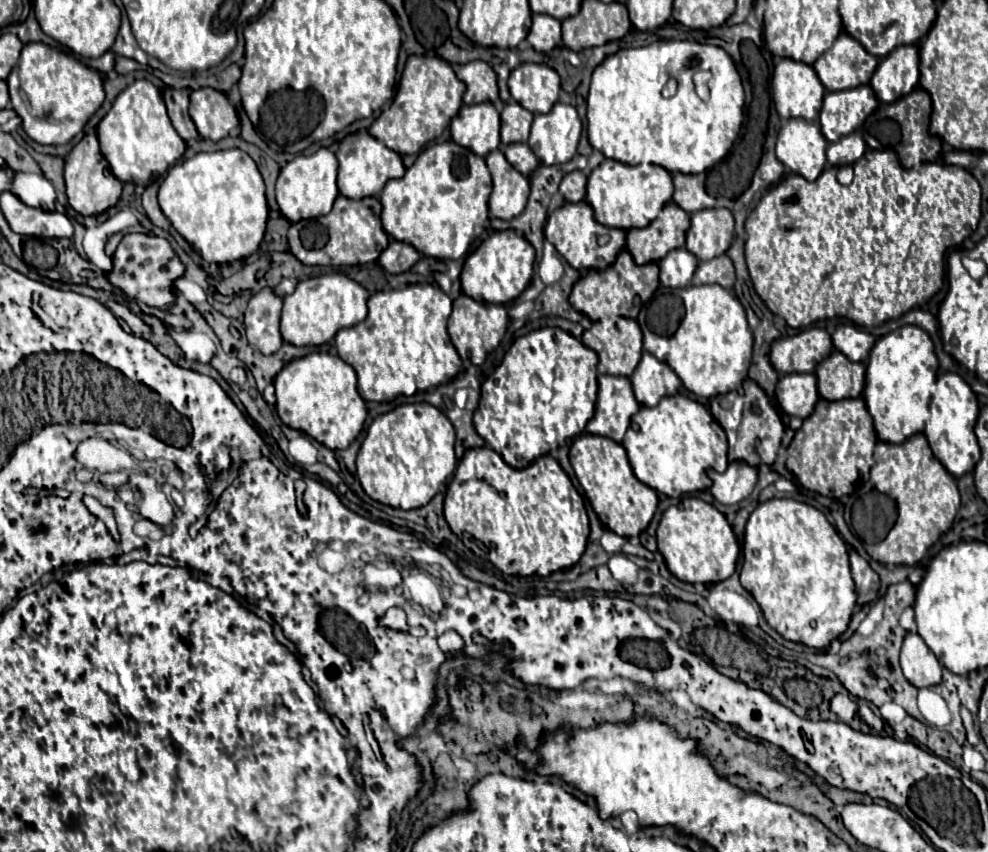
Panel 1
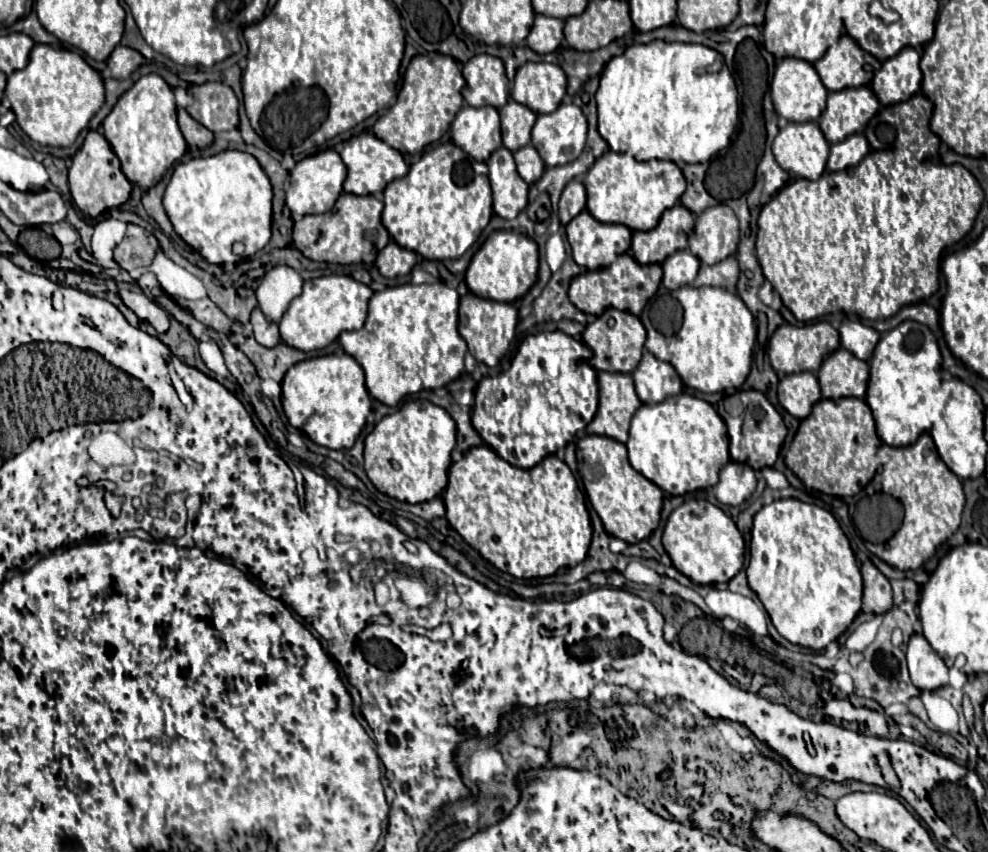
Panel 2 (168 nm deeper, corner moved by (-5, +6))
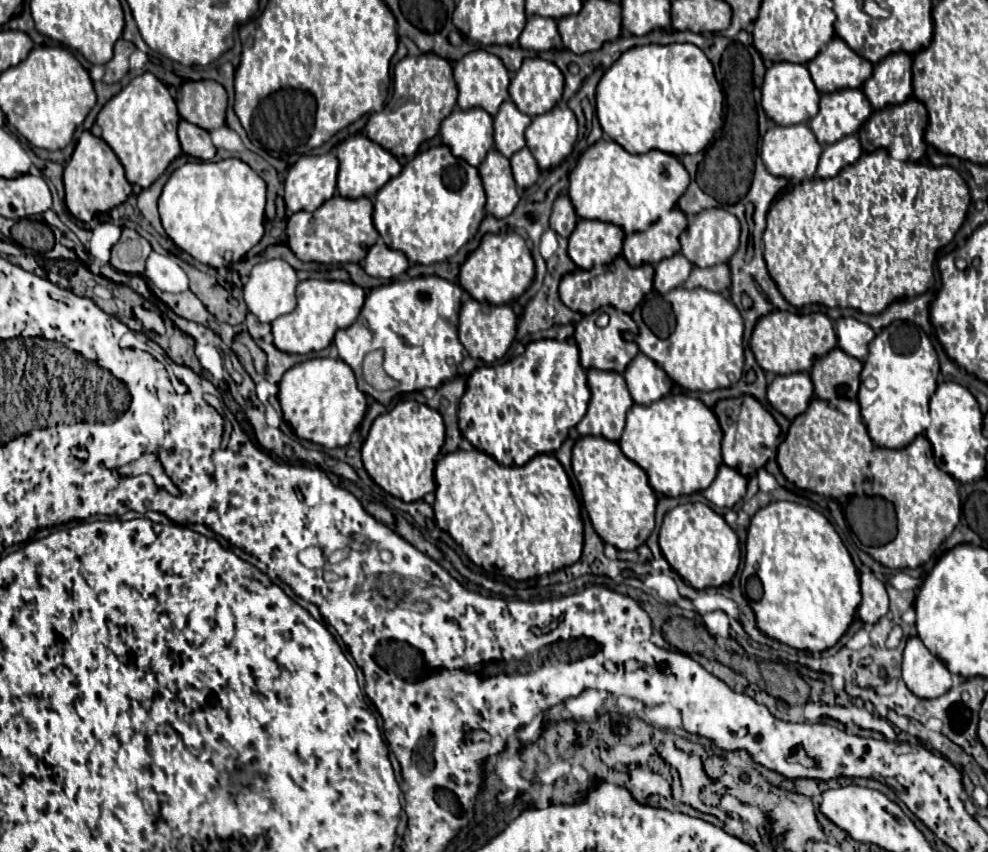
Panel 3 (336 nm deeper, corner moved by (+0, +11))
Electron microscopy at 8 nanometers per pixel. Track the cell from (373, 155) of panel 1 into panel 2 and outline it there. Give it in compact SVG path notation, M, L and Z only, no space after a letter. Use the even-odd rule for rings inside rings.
M361 132L359 136L353 136L351 140L343 142L339 154L341 154L343 162L347 164L347 178L343 182L343 190L349 194L367 196L367 194L383 192L389 182L407 174L407 164L403 160L403 156L371 132Z

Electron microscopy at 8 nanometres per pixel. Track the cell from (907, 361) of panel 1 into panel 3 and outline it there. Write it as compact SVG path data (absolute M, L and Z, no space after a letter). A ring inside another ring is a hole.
M894 321L884 327L876 339L872 339L870 353L864 361L864 369L860 373L860 393L858 403L862 409L864 423L872 441L880 447L900 449L912 443L918 435L922 435L930 423L930 395L936 391L940 367L936 351L928 339L928 335L914 323ZM874 379L876 387L868 389L866 381Z

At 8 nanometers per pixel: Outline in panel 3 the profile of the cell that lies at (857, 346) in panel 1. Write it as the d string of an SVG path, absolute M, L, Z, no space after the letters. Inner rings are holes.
M840 317L836 321L836 337L842 351L862 361L868 355L868 345L874 339L874 331L870 325L860 323L852 317Z

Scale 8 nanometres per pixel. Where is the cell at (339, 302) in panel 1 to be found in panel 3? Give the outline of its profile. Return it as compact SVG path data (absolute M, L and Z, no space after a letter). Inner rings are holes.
M322 279L300 281L296 287L296 309L272 321L274 345L280 351L302 355L328 347L338 329L346 329L358 319L358 313L364 305L364 297L366 297L364 289L354 283Z

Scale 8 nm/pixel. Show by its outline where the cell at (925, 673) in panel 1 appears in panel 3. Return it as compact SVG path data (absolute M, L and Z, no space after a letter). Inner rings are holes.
M918 637L906 641L902 658L902 679L908 689L922 699L934 699L952 685L950 671L936 659Z

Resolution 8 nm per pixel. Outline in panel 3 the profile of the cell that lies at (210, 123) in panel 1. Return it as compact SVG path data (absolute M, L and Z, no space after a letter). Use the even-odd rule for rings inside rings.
M186 81L178 89L178 111L182 119L204 127L218 129L226 123L226 89L216 81Z

